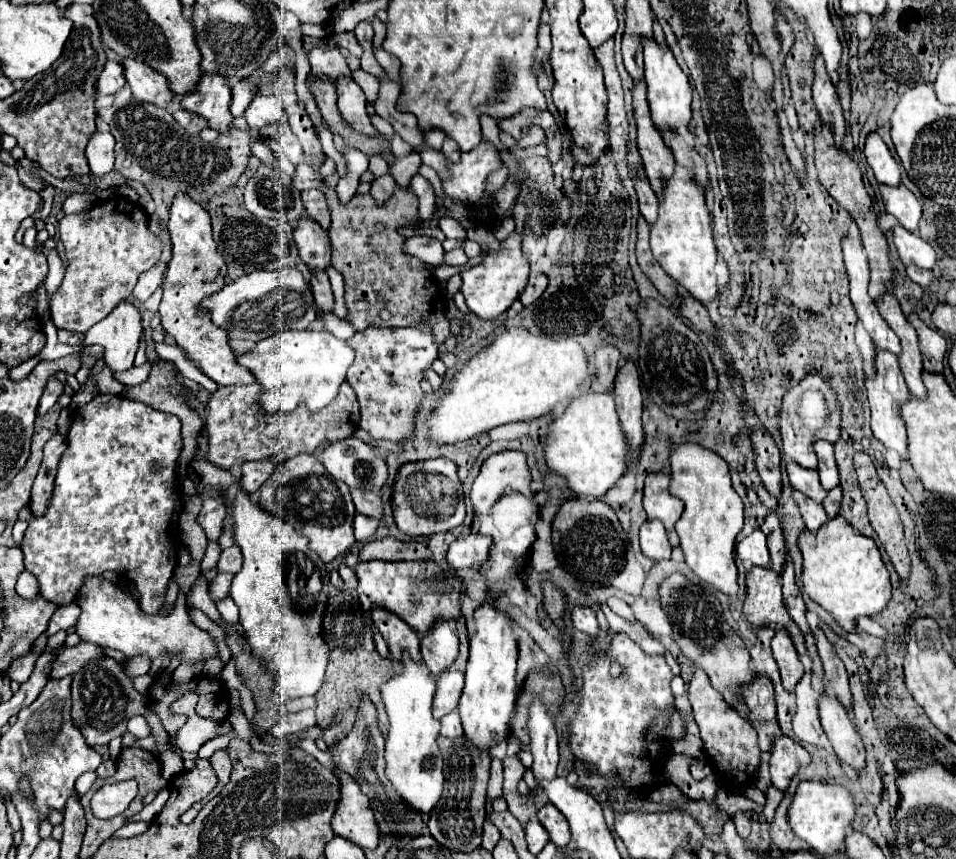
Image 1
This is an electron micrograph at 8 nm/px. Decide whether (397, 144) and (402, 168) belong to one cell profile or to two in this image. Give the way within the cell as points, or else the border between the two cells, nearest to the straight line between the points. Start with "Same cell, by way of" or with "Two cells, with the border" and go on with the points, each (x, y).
Two cells, with the border (396, 158), (406, 157), (415, 149)

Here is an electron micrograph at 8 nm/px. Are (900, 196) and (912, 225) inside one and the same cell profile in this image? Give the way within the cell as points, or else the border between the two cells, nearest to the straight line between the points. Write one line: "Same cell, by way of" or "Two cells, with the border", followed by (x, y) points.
Same cell, by way of (912, 207)

